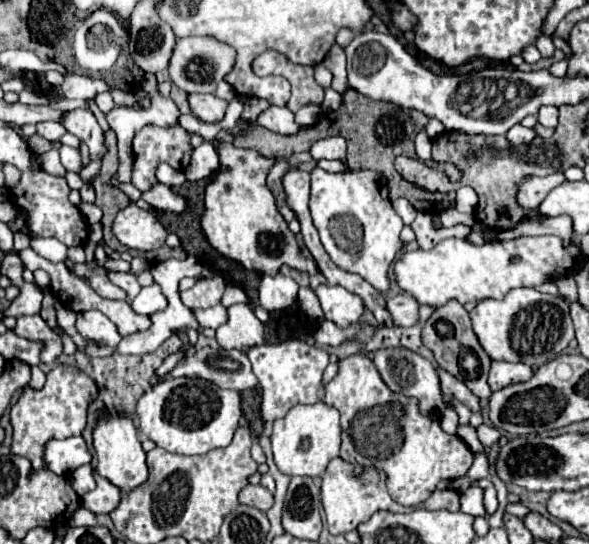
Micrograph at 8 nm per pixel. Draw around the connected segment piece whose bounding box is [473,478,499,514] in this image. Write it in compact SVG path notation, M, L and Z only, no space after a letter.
M481 478L481 480L475 480L473 482L473 486L481 486L483 488L483 492L485 492L485 510L487 510L487 514L493 514L495 510L497 510L497 492L495 492L495 488L493 488L493 484L487 480L487 478Z

